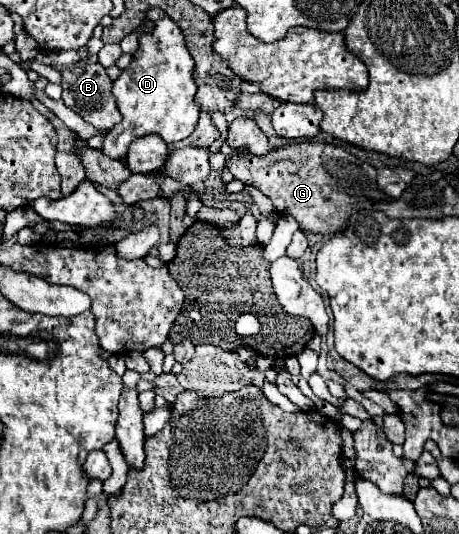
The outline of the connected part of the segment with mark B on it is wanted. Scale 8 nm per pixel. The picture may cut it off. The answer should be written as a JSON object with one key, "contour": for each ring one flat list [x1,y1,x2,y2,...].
{"contour":[[81,63,75,69,65,69,61,75,63,75,61,87,63,87,65,105,77,111,87,123,91,123,95,129,111,129,113,125,117,125,117,121,121,121,117,101,111,93,113,81,99,63]]}

